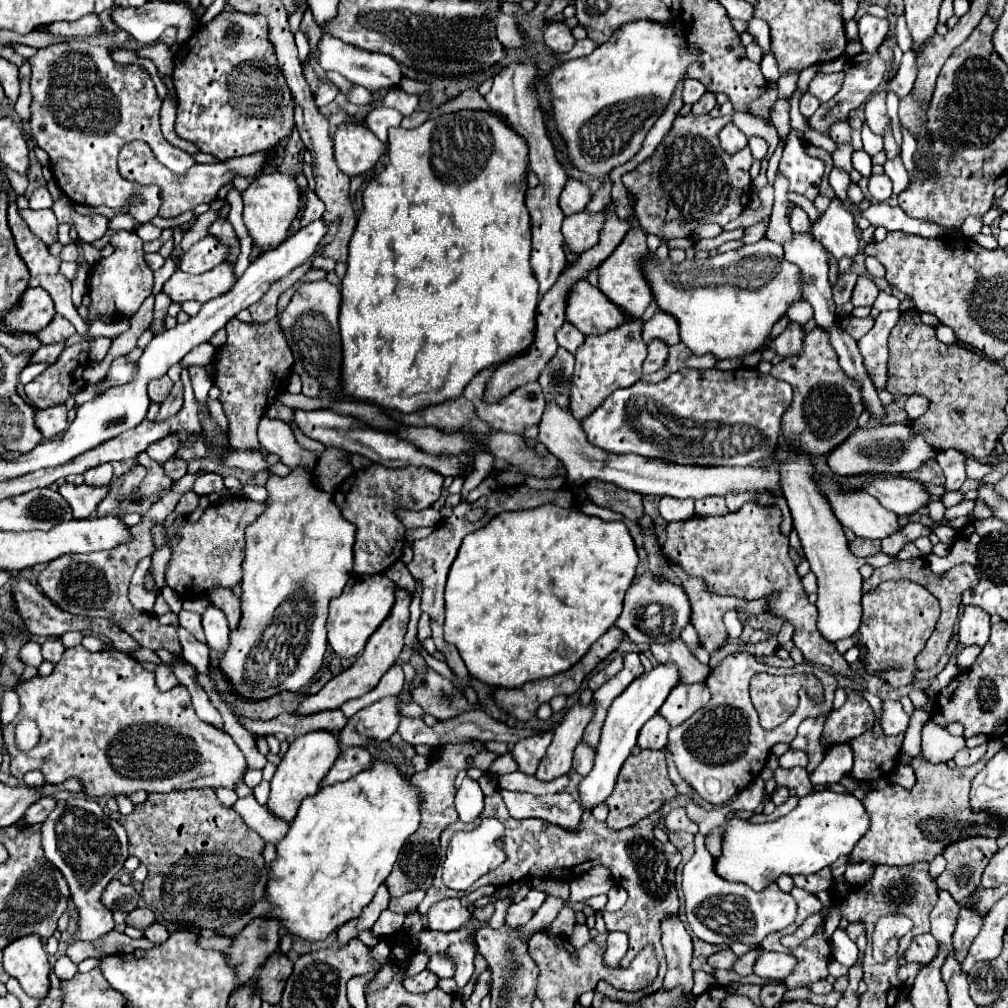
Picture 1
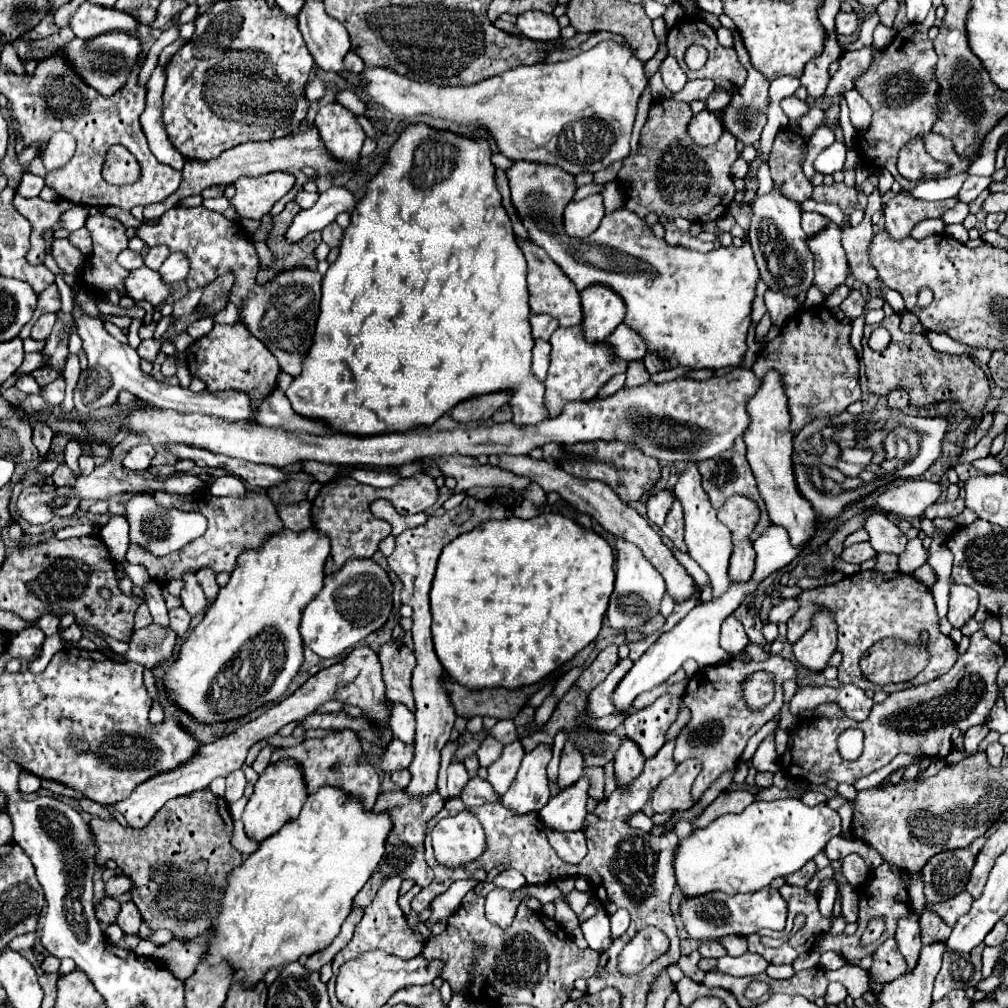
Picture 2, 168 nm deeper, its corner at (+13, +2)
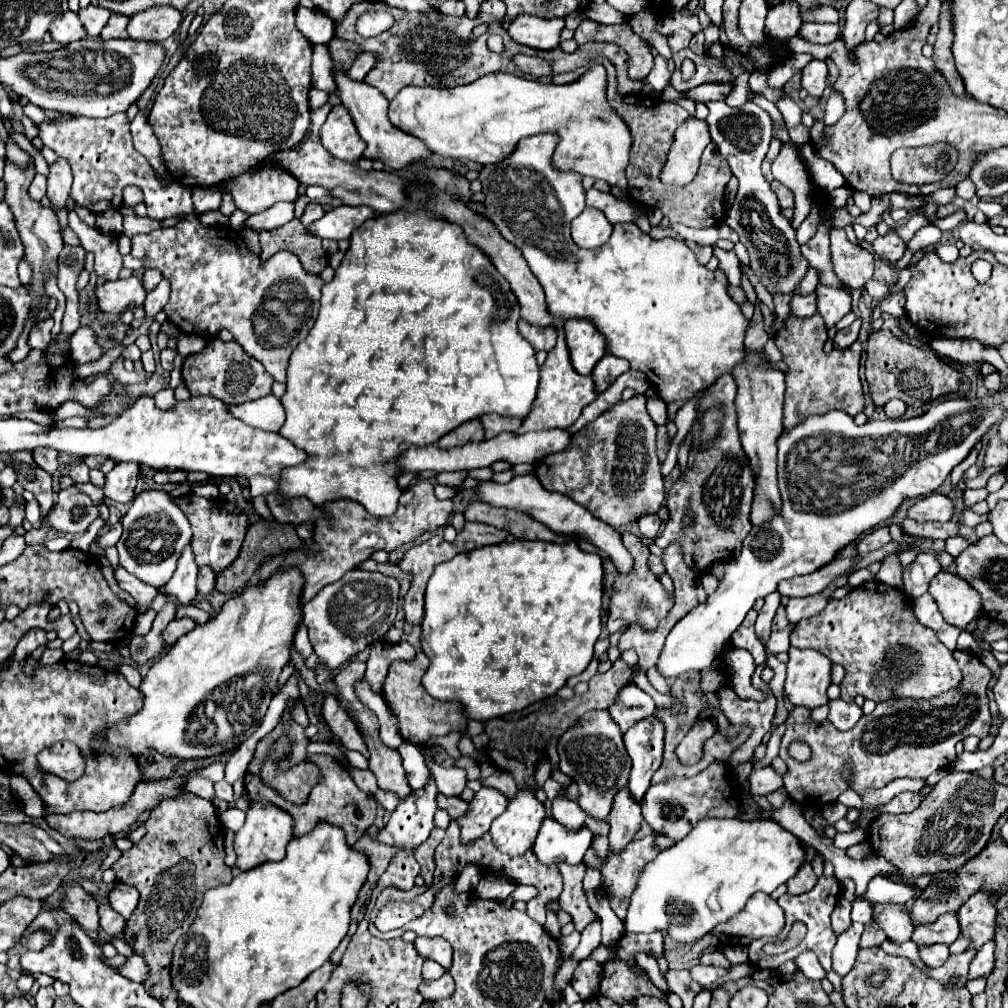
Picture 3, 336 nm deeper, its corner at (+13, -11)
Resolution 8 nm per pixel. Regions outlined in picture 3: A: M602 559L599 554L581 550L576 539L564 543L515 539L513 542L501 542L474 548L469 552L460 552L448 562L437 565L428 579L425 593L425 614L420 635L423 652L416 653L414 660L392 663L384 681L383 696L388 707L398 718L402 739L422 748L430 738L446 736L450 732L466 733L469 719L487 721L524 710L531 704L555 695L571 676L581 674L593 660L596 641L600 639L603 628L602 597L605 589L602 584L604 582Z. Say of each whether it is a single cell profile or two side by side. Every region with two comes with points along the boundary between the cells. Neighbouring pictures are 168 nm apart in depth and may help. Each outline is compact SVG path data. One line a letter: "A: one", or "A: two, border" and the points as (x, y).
A: two, border (423, 652), (429, 660), (421, 677), (423, 687), (440, 700), (456, 700), (468, 719)

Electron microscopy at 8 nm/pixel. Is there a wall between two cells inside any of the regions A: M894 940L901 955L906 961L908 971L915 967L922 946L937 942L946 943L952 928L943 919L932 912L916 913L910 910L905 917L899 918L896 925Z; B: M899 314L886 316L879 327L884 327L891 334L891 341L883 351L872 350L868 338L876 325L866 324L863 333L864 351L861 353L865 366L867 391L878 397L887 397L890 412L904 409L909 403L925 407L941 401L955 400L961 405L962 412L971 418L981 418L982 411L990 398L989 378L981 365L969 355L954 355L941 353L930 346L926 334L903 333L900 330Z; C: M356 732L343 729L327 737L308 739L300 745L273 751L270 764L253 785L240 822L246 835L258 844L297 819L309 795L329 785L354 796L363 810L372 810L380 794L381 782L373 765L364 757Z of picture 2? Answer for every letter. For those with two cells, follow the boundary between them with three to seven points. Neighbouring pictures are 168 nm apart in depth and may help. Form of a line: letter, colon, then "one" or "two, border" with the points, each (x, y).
A: two, border (920, 914), (918, 926), (923, 945)
B: two, border (886, 396), (894, 388), (903, 388), (911, 402)
C: two, border (270, 764), (283, 758), (294, 760), (300, 766), (303, 786), (309, 794)

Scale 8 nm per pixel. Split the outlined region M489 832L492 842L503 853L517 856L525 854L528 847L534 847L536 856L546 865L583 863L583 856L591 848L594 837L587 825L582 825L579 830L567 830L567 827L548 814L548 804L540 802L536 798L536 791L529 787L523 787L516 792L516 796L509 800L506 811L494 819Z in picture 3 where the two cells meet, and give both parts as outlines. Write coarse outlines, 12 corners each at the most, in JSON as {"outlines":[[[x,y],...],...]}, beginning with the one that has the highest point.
{"outlines":[[[519,789],[492,822],[492,842],[505,854],[533,847],[548,804]],[[547,814],[533,847],[543,864],[583,863],[593,837]]]}

